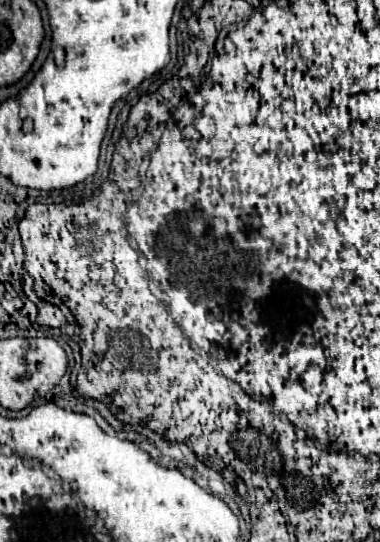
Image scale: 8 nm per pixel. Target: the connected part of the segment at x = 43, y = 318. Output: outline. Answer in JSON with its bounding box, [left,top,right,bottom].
[36,301,65,328]

